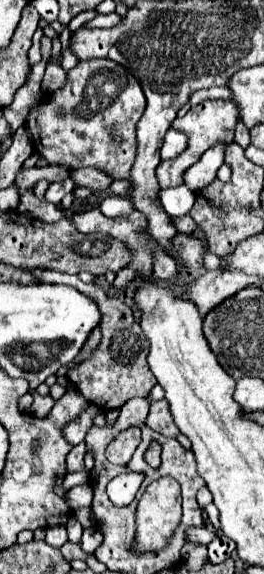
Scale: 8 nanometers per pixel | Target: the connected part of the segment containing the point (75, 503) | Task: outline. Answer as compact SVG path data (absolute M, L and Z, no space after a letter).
M76 485L68 491L68 505L70 509L82 507L82 505L90 505L92 501L92 489L90 485Z

